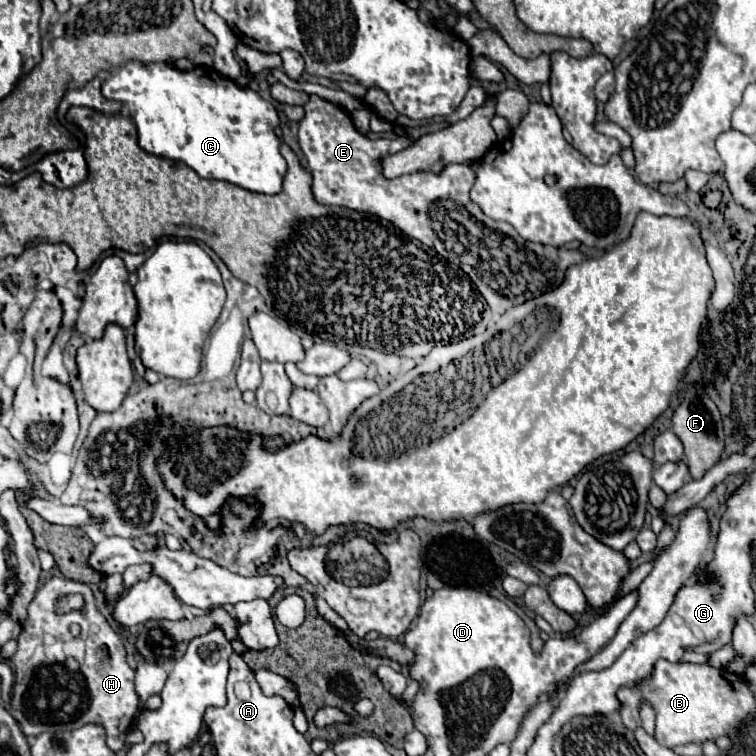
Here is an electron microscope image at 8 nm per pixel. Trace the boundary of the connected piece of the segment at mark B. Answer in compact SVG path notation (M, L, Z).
M658 660L654 672L634 686L622 686L616 696L620 702L622 724L630 730L640 726L640 700L646 698L656 708L656 732L654 738L666 746L674 748L686 742L716 740L728 732L728 694L752 694L746 684L736 674L728 670L718 670L708 664L686 664L686 662L668 662Z

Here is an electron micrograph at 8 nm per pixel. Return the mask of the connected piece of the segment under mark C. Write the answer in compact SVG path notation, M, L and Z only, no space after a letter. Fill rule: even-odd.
M128 62L104 82L102 94L128 106L130 118L138 126L138 144L146 152L170 160L180 160L196 170L202 178L224 180L260 194L280 192L286 174L286 160L280 154L282 140L274 132L278 128L278 114L274 106L252 88L224 78L210 66L196 66L192 70L180 72L170 64Z

